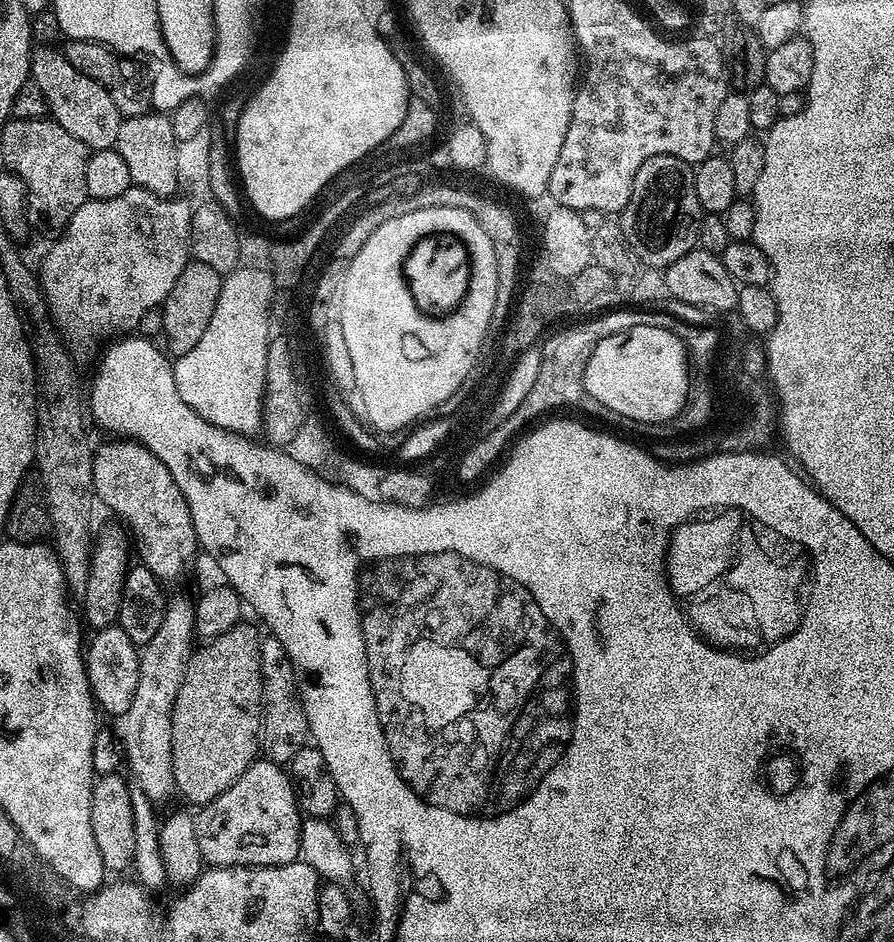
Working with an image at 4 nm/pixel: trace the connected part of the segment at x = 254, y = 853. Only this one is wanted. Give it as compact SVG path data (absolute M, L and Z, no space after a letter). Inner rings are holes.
M257 758L252 765L218 798L199 809L200 816L195 817L198 850L202 854L205 865L213 868L229 868L230 866L282 866L297 863L300 853L300 826L302 813L296 802L296 791L292 789L292 778L284 772L279 763L267 758Z

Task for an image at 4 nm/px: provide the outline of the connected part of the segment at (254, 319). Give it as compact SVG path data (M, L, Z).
M239 267L236 271L227 273L220 285L220 297L214 301L212 317L206 326L207 333L202 334L202 342L198 342L194 350L179 357L174 364L174 378L178 394L182 394L182 402L186 402L186 406L190 406L202 418L206 418L206 422L246 437L256 434L252 432L259 433L262 428L266 354L270 339L268 320L270 321L272 306L272 279L269 273L258 269Z

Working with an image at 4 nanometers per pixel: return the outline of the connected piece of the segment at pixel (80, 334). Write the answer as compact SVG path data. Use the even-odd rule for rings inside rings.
M133 186L118 198L89 198L74 210L74 218L70 218L63 233L53 239L56 241L52 249L38 265L40 288L51 315L65 333L72 332L74 343L92 344L95 340L107 341L135 333L142 314L163 305L165 298L172 295L190 264L193 205L180 199L155 196L150 190Z

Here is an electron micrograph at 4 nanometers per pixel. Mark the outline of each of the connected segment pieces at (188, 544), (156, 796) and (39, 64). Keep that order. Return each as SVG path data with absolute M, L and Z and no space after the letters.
M108 438L105 444L96 444L92 466L95 499L101 505L104 503L114 515L125 520L123 523L130 529L130 536L134 541L135 555L136 552L140 555L137 556L139 563L144 564L150 574L157 576L161 582L182 579L187 574L196 552L198 553L198 545L186 498L182 498L182 490L178 490L174 478L170 478L170 470L166 470L166 466L162 466L162 462L158 462L158 458L154 458L154 454L146 450L146 446L123 438Z
M176 596L167 601L162 623L154 633L154 638L146 642L140 648L140 669L138 670L138 690L134 690L134 698L130 701L130 710L118 717L118 739L122 747L126 766L132 770L135 783L142 786L146 798L152 800L153 805L160 806L163 800L168 800L176 792L174 782L174 754L172 753L172 715L174 714L174 702L178 698L178 690L184 681L184 672L188 668L188 661L194 651L194 604L191 599L184 596Z
M52 46L37 47L32 54L30 80L38 86L38 90L42 90L42 98L46 98L51 119L62 126L62 130L74 134L74 138L78 138L78 142L82 142L92 152L115 148L118 126L122 119L120 108L114 106L114 98L110 98L110 94L98 86L94 78L78 74L78 70L70 66L63 51Z

